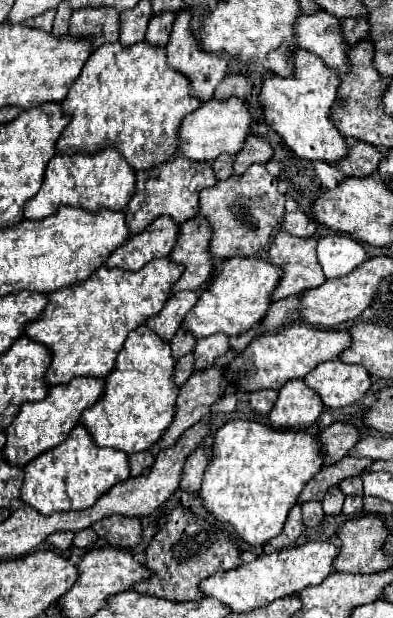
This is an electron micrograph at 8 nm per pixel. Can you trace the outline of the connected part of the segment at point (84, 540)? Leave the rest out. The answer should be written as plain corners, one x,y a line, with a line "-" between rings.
88,527
88,529
82,529
82,531
76,533
76,537
74,537
74,545
76,545
76,547
82,547
82,549
88,549
88,547
94,545
96,539
98,539
96,531

